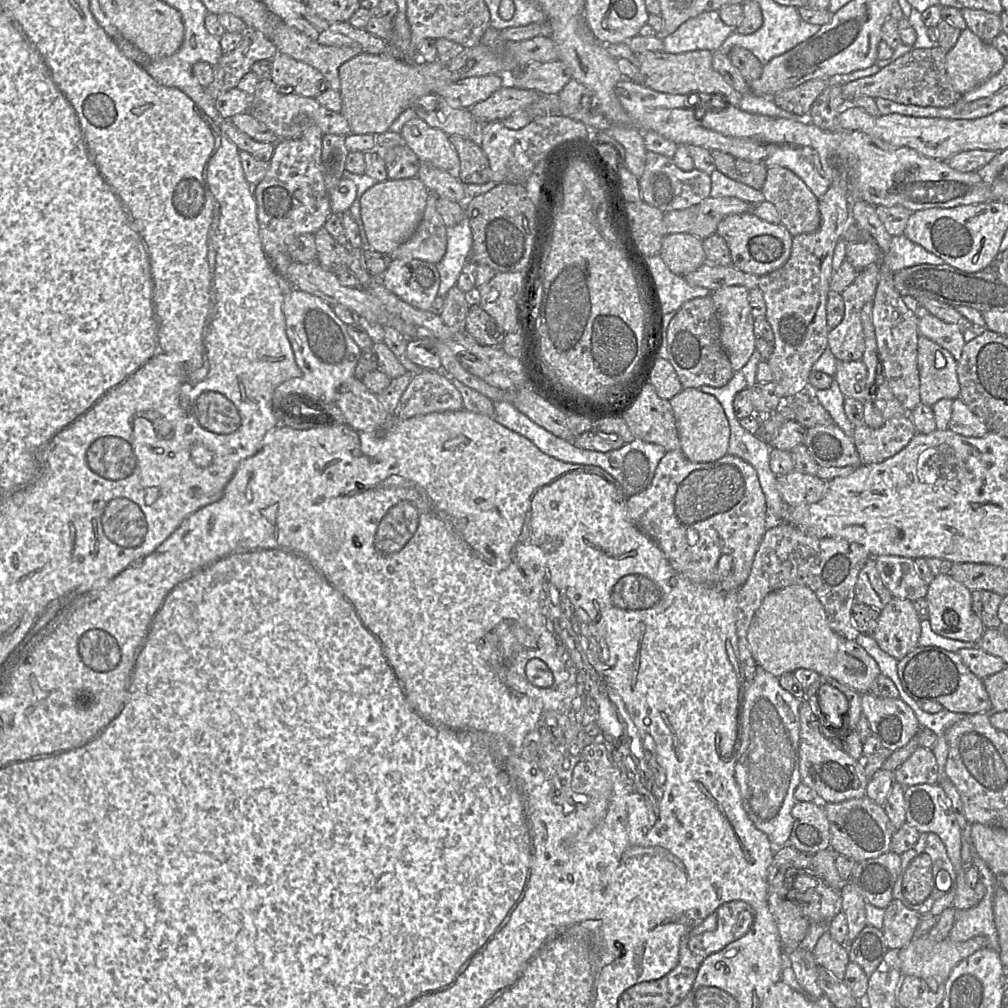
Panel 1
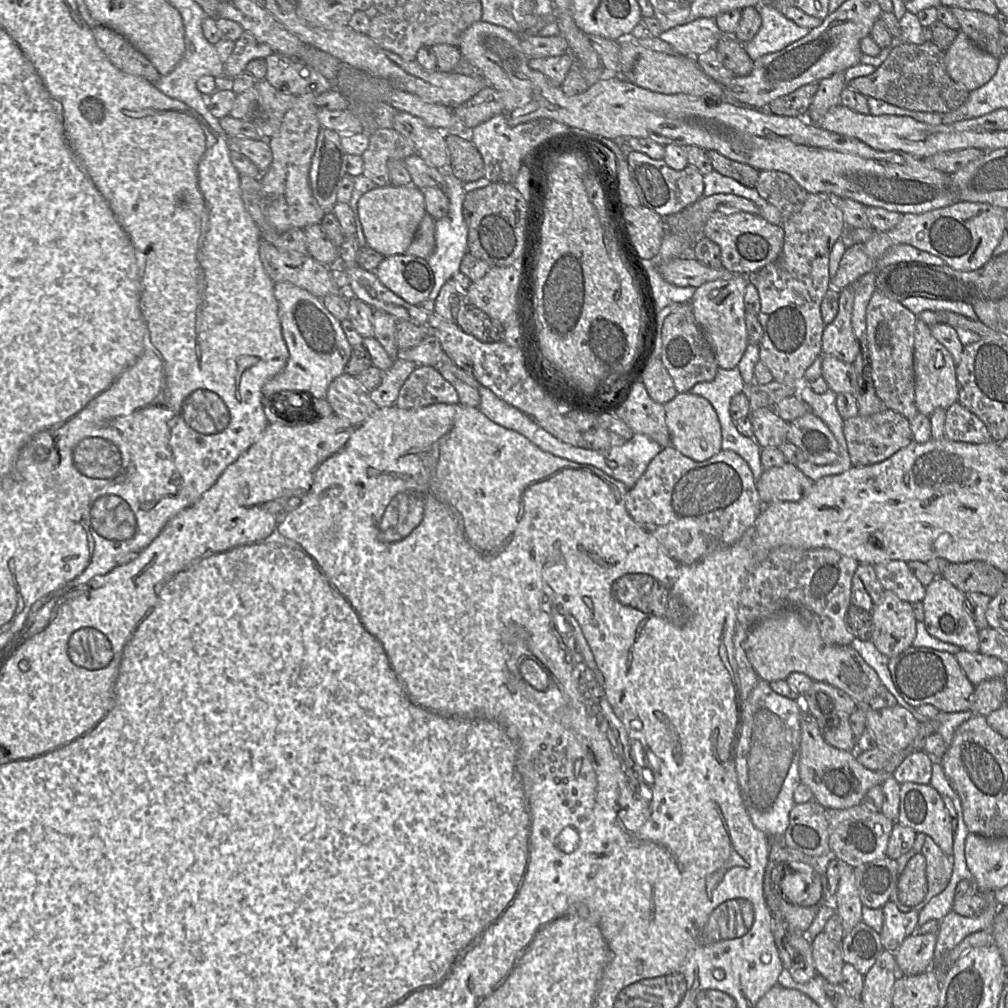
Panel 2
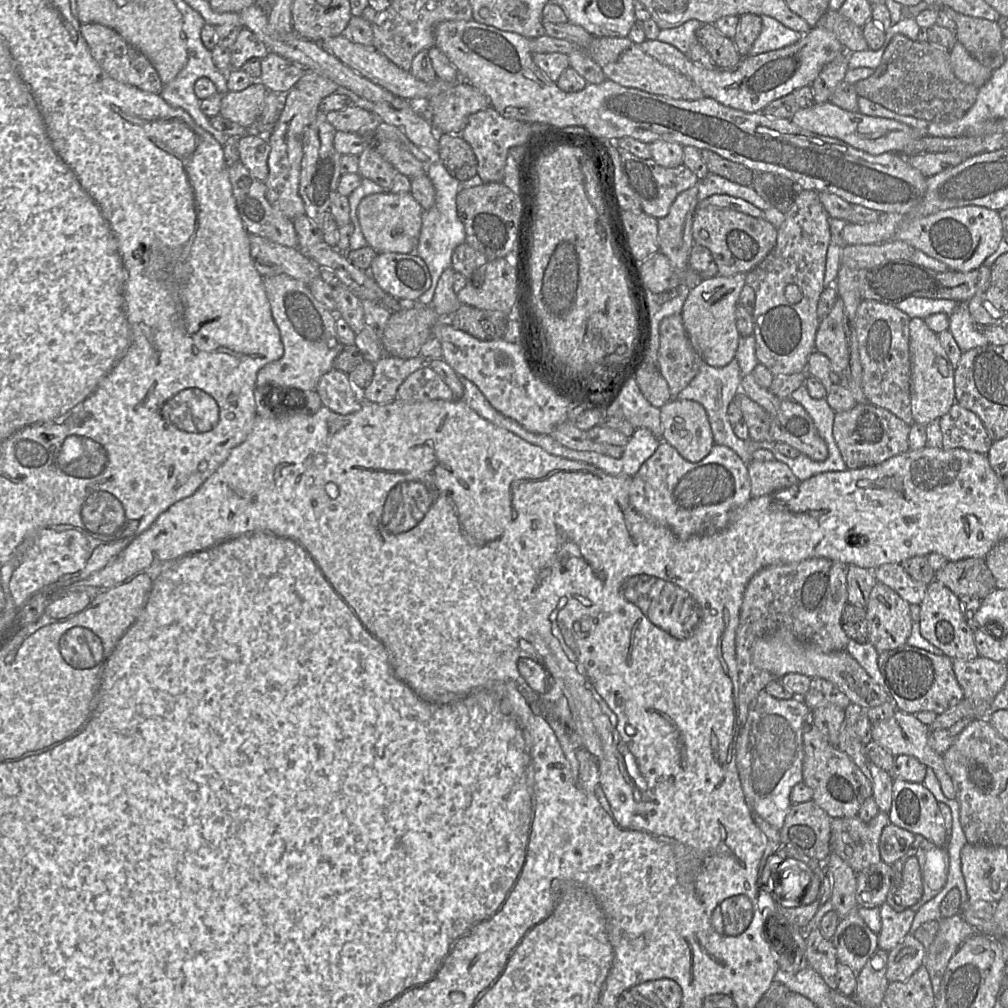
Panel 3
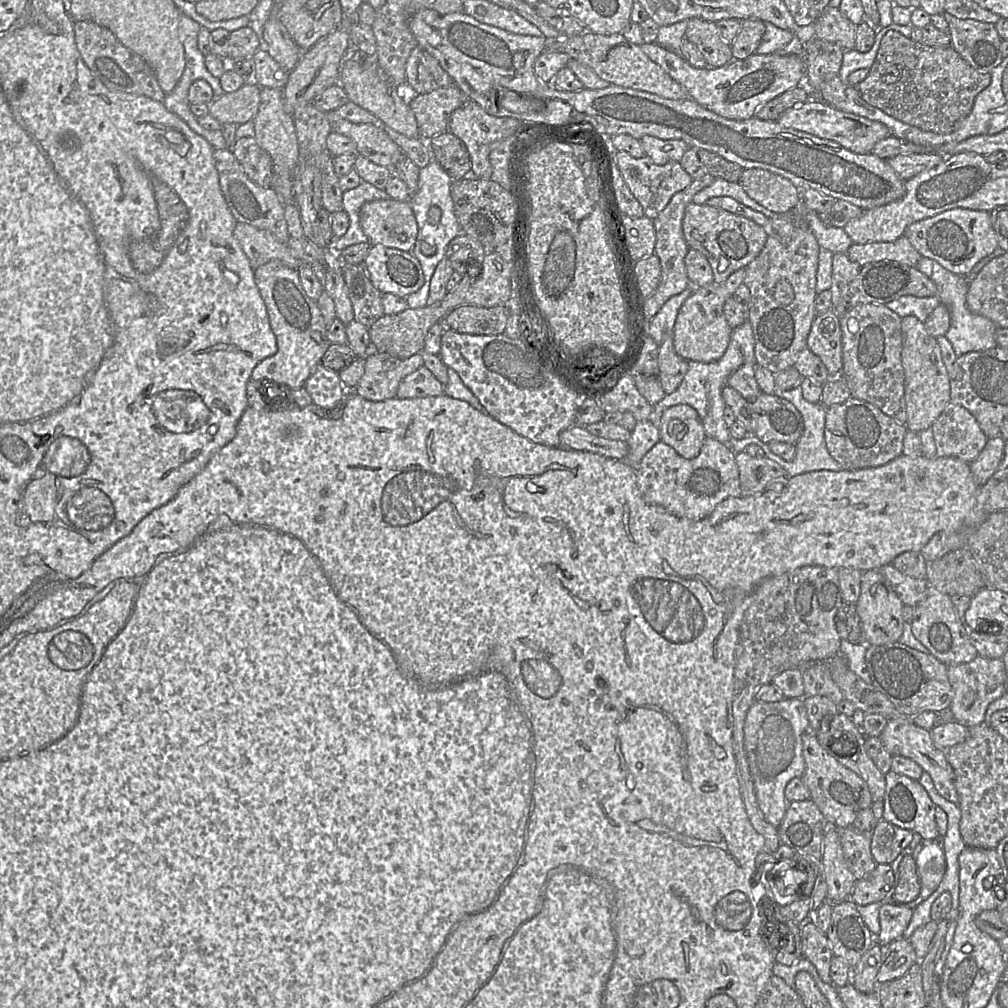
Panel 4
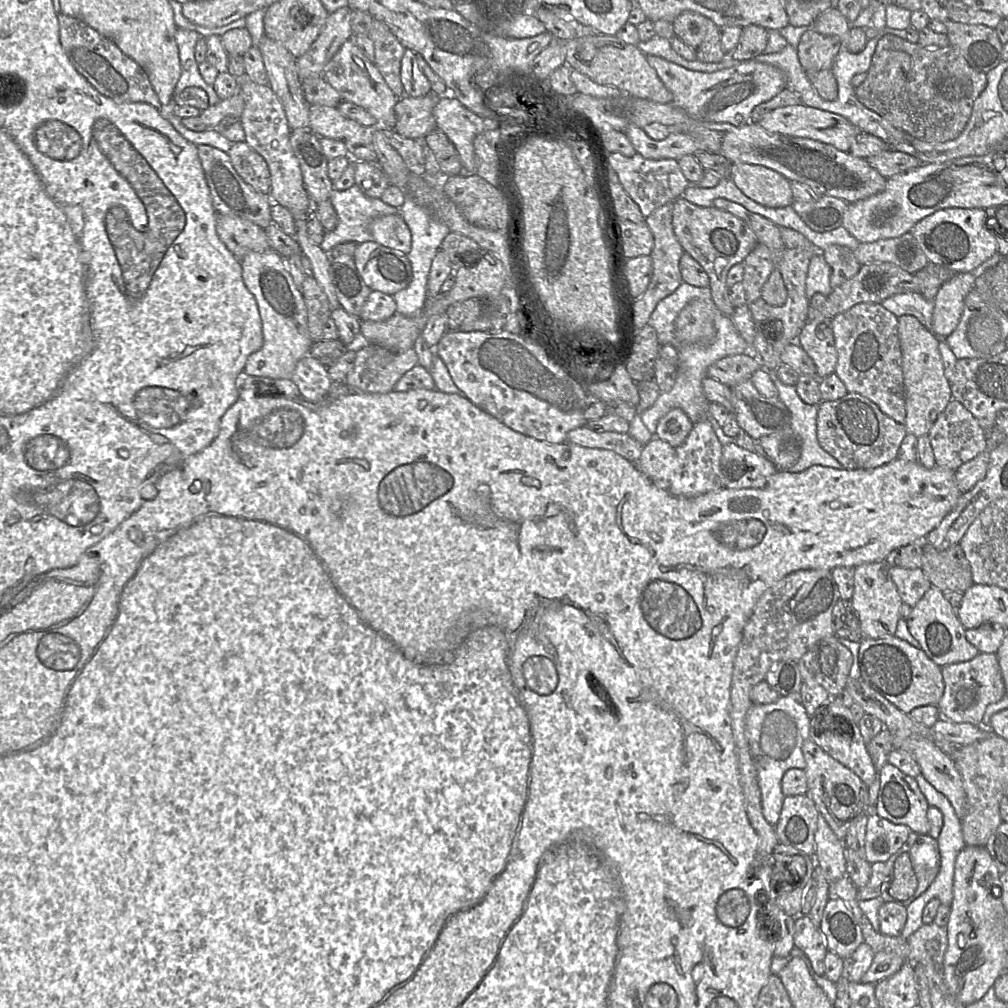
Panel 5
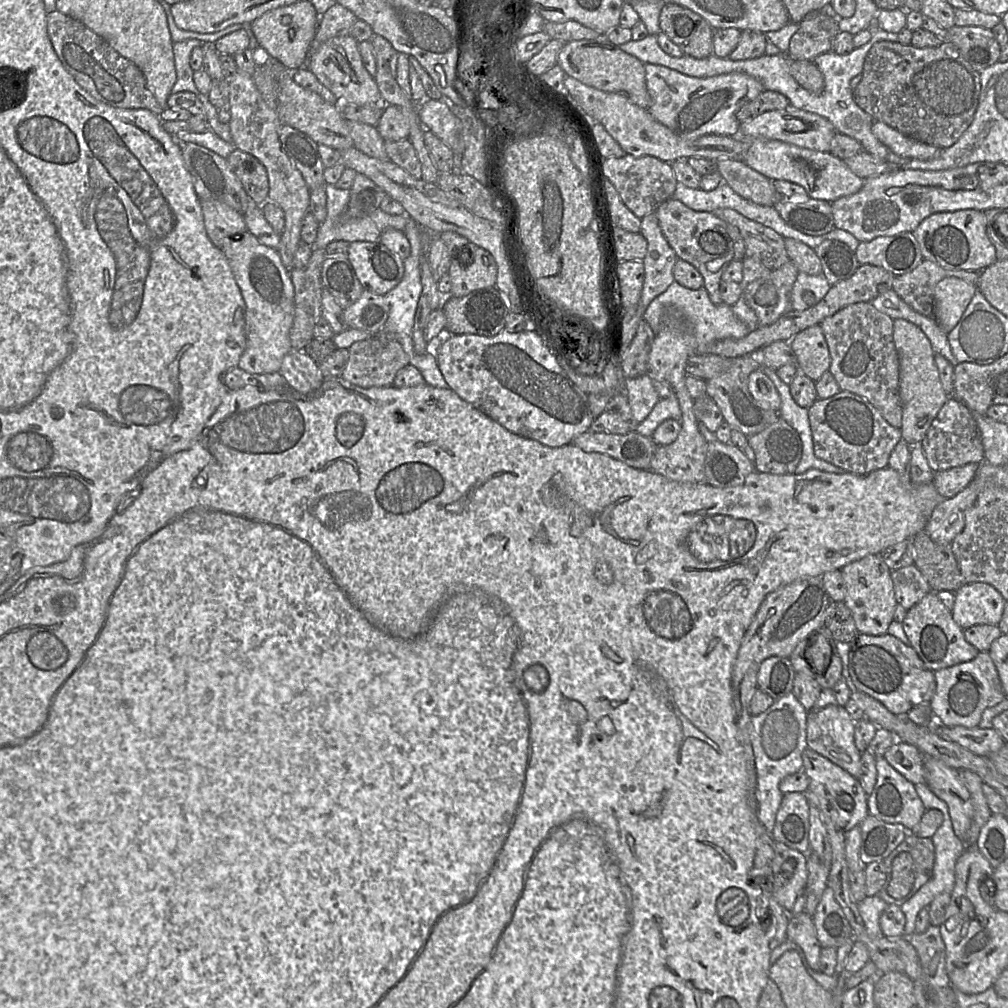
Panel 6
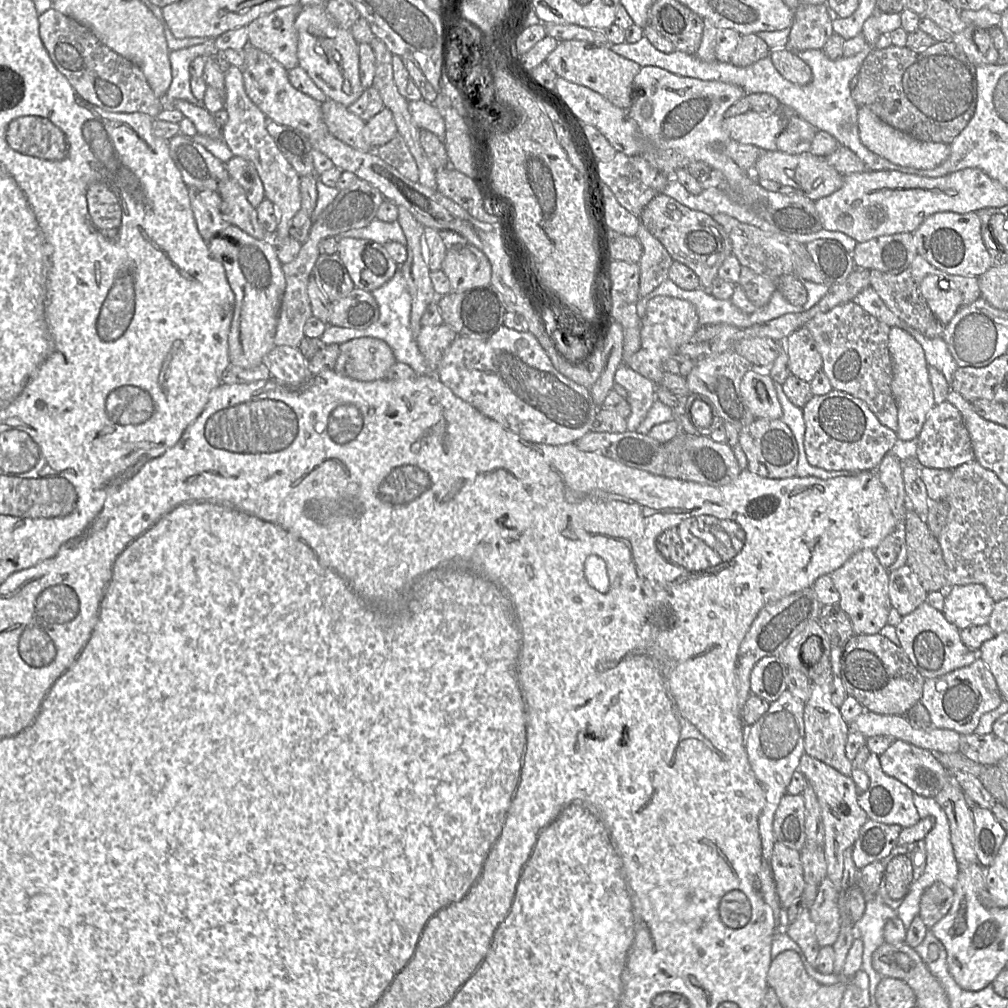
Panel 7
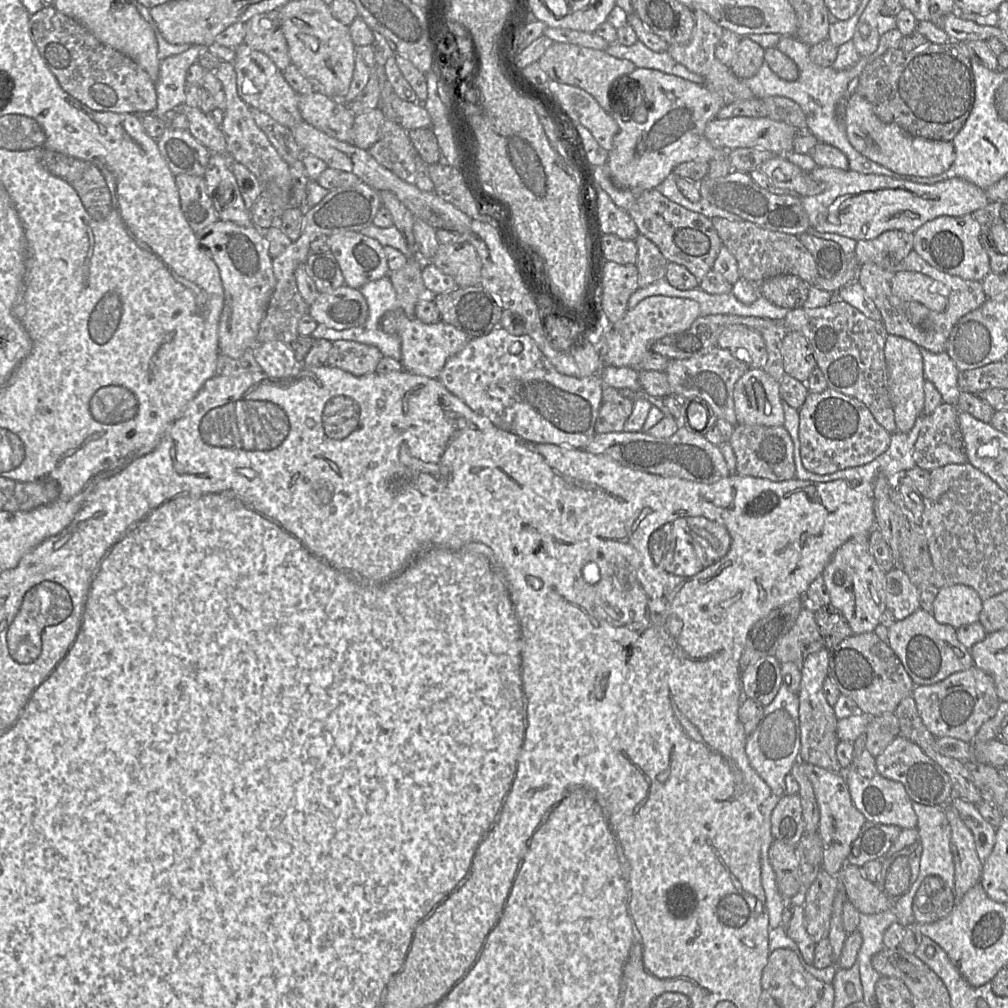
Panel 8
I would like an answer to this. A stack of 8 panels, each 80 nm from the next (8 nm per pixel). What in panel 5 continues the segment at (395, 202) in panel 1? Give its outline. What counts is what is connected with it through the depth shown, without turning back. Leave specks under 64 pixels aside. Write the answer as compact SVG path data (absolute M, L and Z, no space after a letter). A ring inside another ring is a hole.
M389 214L373 219L369 232L382 246L407 255L411 250L411 232L402 215Z

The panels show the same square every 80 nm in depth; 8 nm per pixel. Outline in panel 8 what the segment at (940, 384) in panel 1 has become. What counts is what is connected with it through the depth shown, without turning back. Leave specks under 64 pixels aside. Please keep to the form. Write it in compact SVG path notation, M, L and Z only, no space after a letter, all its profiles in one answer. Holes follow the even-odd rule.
M888 334L884 356L888 373L888 391L893 406L895 422L898 432L909 432L914 426L919 415L923 415L924 395L924 371L923 358L918 345L901 336Z

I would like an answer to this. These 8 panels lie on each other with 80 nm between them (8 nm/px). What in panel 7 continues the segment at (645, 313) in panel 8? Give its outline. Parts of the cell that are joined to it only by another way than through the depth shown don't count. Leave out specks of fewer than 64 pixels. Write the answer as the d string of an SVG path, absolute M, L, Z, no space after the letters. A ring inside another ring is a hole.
M655 296L646 307L646 314L641 318L641 346L627 361L627 366L640 373L654 384L660 385L665 373L664 362L678 354L678 349L686 343L699 328L695 306L687 300L670 296Z

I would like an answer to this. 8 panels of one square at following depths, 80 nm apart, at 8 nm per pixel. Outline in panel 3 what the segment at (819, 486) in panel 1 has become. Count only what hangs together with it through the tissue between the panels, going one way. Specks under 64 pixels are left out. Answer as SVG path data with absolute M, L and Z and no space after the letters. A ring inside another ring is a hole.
M752 460L747 464L752 498L761 497L799 484L799 479L783 462Z

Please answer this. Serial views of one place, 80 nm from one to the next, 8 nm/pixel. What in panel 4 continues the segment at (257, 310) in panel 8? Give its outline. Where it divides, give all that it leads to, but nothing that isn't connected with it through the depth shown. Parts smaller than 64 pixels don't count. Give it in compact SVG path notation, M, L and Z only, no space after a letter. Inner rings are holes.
M272 261L254 269L254 279L266 305L270 326L277 340L277 352L265 358L254 368L251 379L262 380L261 384L275 386L276 389L299 389L321 363L322 357L331 342L327 338L327 324L316 304L304 291L297 270L281 262Z

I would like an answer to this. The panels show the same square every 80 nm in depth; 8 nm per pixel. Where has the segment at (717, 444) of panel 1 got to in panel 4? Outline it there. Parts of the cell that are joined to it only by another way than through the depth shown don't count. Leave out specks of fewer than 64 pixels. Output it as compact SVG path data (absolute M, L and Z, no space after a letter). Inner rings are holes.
M687 404L664 410L658 430L660 440L686 459L697 457L707 437L697 411Z

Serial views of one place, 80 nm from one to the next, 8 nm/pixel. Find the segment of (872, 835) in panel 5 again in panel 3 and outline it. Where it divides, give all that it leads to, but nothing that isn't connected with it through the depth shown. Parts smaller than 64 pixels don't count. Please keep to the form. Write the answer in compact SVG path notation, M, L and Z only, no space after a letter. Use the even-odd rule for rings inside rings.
M889 823L882 830L879 840L881 861L894 864L905 855L914 840L915 834Z

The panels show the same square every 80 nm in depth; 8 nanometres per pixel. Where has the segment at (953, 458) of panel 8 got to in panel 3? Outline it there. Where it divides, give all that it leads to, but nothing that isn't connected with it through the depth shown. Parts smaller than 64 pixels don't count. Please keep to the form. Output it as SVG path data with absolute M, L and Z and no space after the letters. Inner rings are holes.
M955 402L949 411L939 418L943 449L962 448L987 454L994 442L981 419L972 411Z

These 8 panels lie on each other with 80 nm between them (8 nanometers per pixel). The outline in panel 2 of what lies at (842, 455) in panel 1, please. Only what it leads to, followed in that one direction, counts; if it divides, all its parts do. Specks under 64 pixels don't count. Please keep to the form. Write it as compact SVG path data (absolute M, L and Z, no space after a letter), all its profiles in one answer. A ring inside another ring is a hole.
M813 412L789 422L786 441L797 446L807 461L816 465L833 464L839 444L826 424Z

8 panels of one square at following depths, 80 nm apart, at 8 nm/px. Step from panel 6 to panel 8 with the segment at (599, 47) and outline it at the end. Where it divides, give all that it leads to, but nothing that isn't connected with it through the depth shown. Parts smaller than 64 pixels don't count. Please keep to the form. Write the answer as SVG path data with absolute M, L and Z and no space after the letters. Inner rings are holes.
M554 42L537 62L550 80L585 90L608 114L615 111L612 97L615 82L636 69L631 61L617 59L606 51L559 42Z

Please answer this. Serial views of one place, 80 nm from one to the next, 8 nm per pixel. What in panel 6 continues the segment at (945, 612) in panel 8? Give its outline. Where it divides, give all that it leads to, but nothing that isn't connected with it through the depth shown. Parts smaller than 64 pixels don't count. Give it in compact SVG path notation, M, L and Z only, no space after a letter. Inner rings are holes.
M964 584L955 592L951 614L963 630L975 625L998 625L1006 602L1000 592L989 584Z

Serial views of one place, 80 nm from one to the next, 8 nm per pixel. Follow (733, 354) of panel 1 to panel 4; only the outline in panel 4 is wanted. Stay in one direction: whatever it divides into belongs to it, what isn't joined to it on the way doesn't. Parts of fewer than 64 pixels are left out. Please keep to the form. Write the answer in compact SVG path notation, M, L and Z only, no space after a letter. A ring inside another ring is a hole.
M745 268L734 271L724 283L714 281L695 291L679 309L673 331L673 345L676 353L687 361L715 362L725 353L730 341L732 328L723 312L724 302L743 283Z

